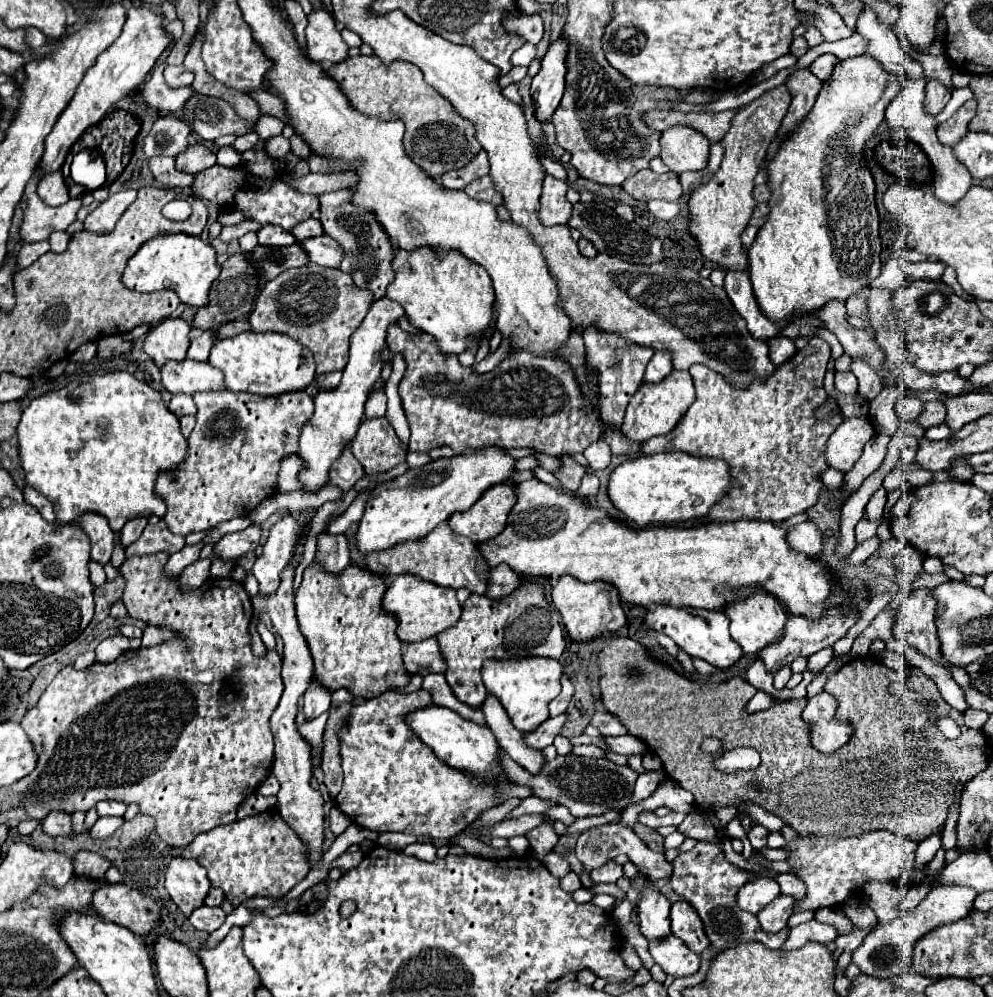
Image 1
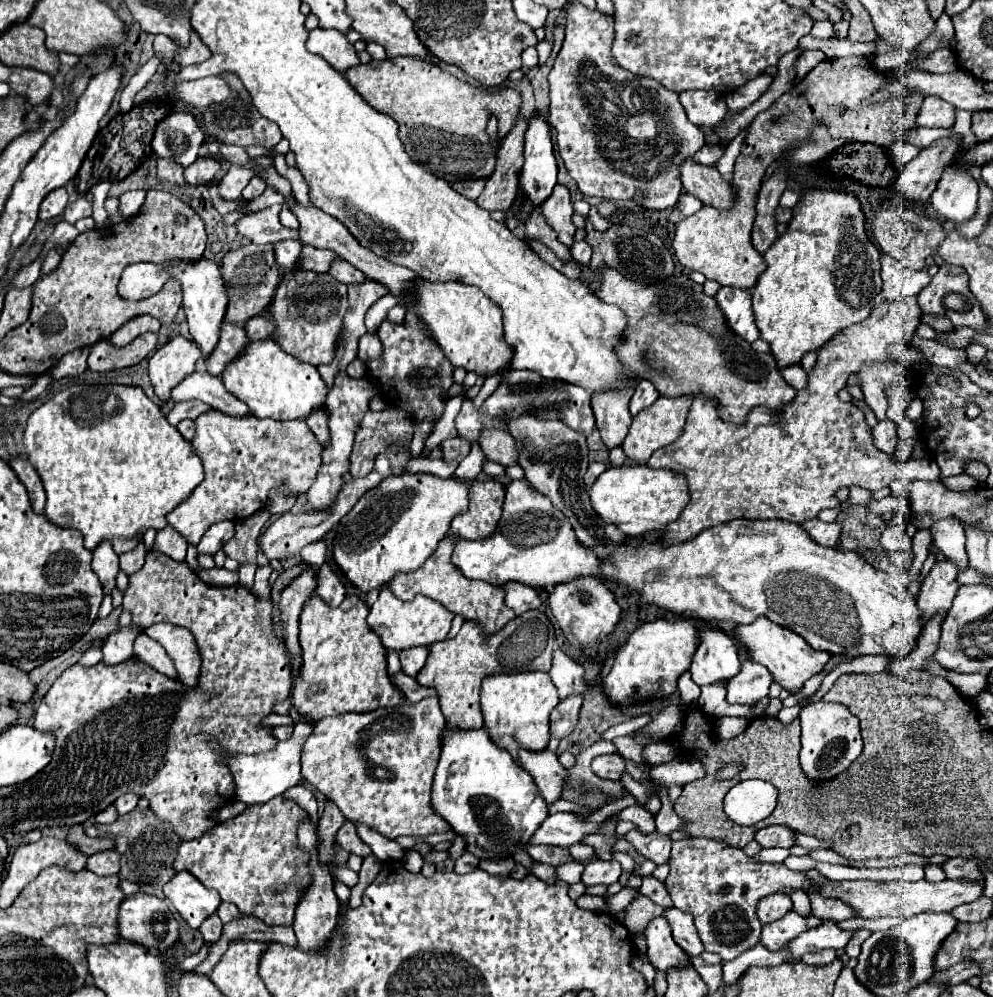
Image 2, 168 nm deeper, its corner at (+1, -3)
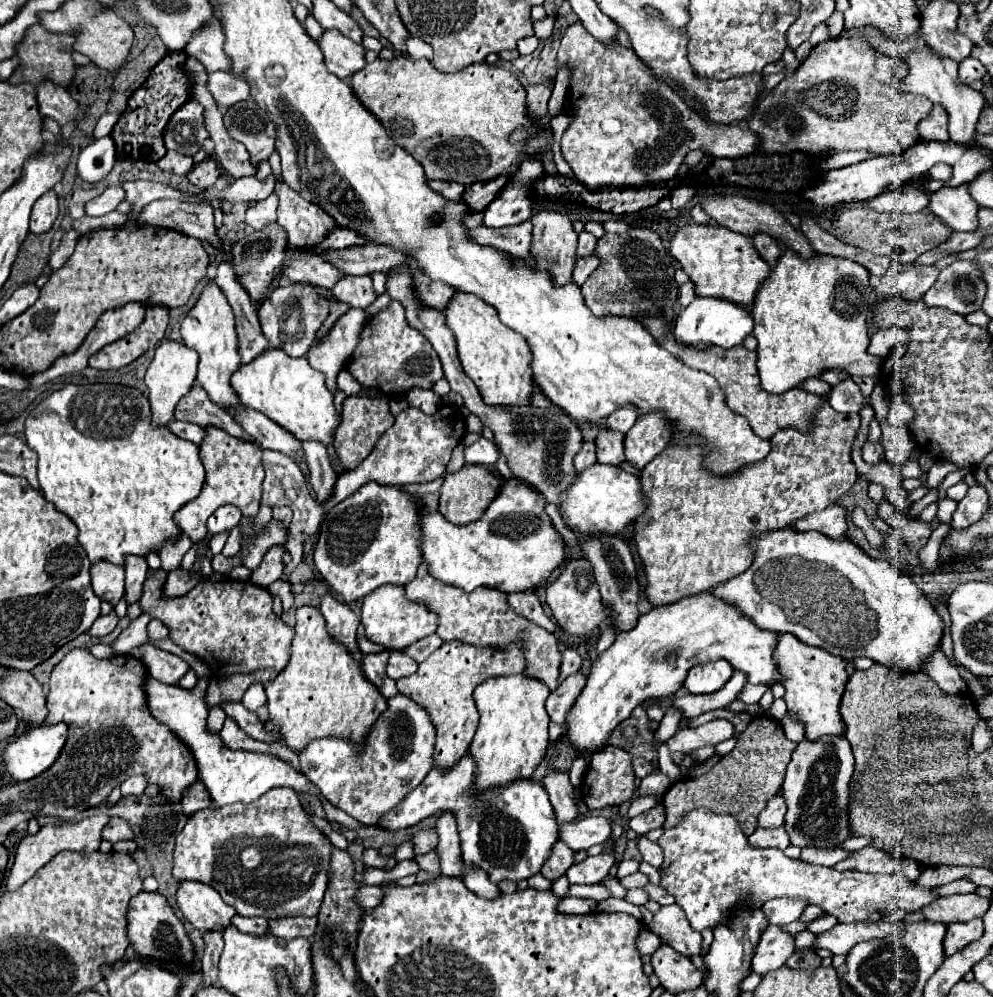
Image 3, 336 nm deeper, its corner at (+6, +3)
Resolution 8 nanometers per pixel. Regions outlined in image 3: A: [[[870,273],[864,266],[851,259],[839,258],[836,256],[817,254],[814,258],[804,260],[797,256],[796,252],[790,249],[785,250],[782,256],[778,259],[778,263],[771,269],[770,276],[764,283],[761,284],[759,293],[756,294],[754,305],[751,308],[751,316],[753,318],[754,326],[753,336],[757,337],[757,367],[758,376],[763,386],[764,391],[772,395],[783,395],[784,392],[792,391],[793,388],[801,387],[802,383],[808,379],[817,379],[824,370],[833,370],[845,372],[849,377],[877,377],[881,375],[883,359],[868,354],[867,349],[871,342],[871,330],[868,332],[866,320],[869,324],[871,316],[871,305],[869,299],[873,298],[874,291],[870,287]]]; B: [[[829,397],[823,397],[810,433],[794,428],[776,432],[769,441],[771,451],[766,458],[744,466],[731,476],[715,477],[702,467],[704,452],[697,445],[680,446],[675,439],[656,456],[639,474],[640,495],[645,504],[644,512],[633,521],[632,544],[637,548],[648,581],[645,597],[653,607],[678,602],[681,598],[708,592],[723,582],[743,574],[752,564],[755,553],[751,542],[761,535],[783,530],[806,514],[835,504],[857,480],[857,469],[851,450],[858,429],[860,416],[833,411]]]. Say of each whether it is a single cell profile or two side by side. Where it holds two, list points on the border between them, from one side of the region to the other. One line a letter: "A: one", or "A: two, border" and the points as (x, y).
A: one
B: one

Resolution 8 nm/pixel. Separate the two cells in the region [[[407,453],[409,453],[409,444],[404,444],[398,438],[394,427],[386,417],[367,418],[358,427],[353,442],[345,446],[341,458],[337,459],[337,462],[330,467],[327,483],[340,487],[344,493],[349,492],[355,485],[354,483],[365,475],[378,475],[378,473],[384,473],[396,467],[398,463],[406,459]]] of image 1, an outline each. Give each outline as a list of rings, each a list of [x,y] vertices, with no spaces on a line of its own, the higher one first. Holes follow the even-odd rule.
[[[386,417],[363,420],[350,446],[352,454],[362,465],[364,474],[368,476],[390,471],[398,463],[404,461],[409,453],[409,444],[404,444],[398,438],[394,427]]]
[[[347,445],[341,453],[341,458],[330,467],[327,483],[340,487],[346,493],[364,476],[362,465],[352,454],[351,446]]]

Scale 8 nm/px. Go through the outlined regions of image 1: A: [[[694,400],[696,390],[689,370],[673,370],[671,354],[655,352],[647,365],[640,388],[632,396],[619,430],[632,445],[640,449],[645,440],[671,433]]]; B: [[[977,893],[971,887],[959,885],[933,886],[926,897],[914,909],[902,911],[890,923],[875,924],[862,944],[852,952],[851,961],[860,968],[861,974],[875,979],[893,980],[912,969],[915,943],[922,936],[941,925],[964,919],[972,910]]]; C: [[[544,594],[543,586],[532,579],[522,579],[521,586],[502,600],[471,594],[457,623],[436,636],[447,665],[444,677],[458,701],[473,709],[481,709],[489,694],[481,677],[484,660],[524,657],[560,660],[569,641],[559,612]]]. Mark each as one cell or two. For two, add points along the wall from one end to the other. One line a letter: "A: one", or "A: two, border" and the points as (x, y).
A: two, border (673, 370), (656, 383), (642, 384)
B: one
C: one

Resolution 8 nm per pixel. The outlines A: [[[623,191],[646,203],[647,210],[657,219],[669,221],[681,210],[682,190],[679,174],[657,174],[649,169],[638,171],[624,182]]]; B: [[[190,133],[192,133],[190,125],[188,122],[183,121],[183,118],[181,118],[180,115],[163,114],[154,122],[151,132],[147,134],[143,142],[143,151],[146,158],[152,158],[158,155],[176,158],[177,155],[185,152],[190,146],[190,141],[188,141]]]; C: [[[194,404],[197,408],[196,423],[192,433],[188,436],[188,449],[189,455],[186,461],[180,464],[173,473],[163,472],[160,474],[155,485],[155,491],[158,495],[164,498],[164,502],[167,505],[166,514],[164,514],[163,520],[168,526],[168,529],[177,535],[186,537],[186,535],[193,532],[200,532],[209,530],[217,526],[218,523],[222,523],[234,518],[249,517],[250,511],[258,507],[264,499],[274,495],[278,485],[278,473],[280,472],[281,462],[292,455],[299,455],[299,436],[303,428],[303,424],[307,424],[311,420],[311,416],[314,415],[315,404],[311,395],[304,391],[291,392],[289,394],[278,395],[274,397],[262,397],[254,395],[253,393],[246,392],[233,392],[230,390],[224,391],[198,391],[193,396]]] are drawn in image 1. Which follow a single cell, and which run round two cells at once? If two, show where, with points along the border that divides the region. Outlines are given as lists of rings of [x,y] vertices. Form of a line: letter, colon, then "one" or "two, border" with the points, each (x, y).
A: two, border (681, 198), (679, 197), (672, 201), (652, 199), (645, 202)
B: one
C: one

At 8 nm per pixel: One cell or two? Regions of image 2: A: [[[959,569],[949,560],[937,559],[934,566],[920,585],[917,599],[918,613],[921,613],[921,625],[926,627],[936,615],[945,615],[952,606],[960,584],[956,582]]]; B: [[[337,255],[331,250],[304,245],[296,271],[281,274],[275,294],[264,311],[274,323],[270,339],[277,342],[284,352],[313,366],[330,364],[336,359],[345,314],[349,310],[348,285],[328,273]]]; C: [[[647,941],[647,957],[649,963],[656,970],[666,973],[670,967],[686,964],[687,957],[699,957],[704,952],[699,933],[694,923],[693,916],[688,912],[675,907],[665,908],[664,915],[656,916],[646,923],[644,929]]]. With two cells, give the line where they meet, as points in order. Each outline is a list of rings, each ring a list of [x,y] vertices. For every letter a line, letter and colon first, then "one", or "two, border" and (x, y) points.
A: one
B: two, border (297, 269), (312, 271), (327, 273)
C: two, border (664, 914), (672, 939), (688, 956)

